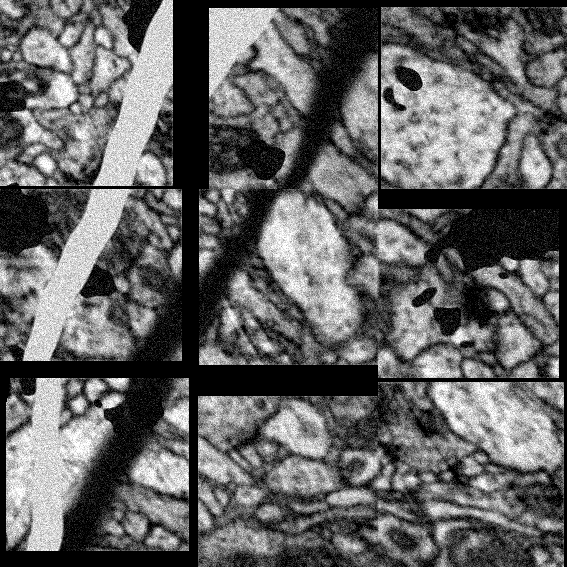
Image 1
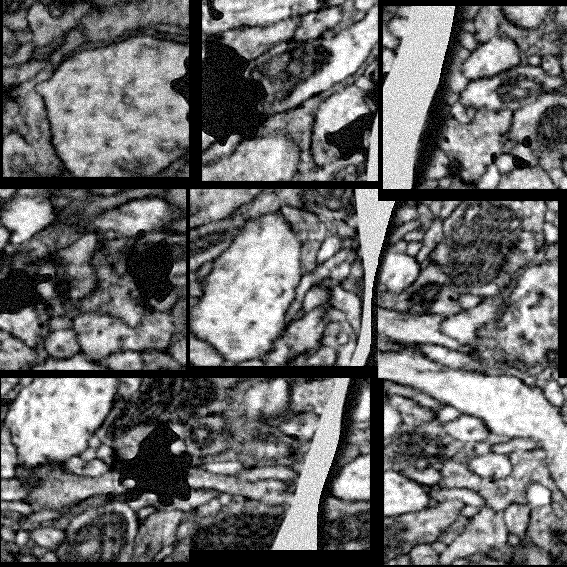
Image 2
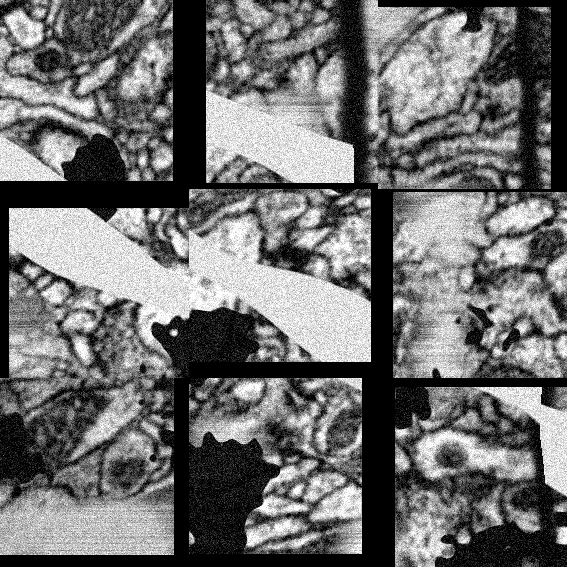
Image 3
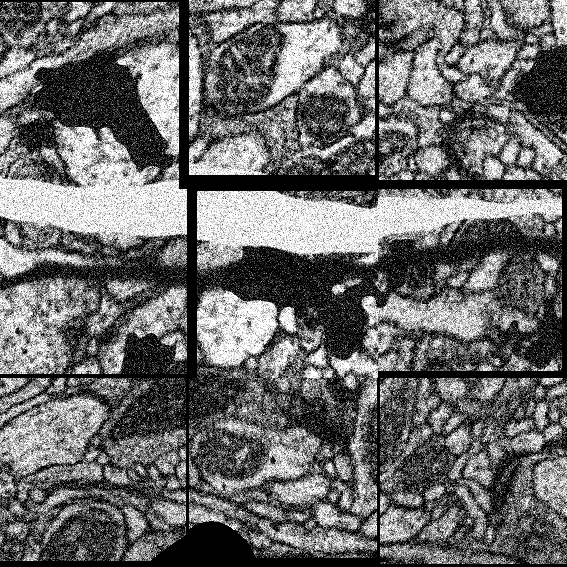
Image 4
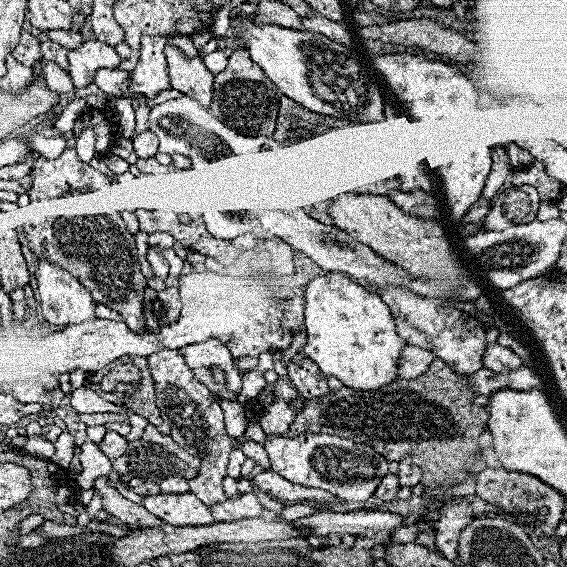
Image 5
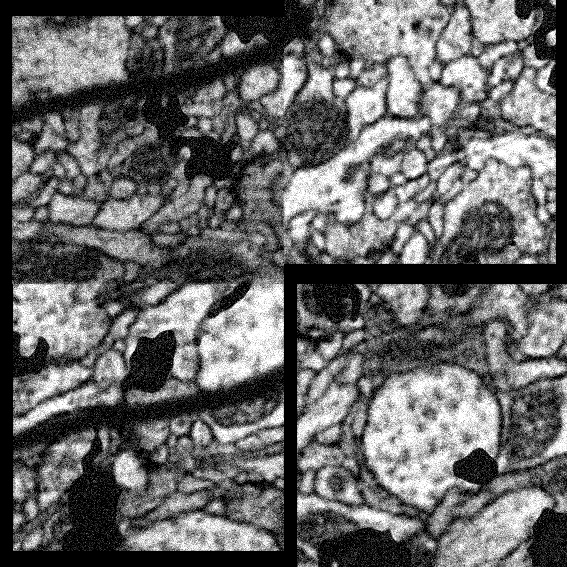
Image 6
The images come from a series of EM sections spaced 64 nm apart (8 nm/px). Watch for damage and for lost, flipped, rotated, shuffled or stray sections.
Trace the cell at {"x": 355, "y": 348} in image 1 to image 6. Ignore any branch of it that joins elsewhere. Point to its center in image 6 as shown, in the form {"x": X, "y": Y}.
{"x": 184, "y": 364}

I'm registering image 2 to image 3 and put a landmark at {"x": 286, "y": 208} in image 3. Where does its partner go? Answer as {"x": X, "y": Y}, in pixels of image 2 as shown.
{"x": 308, "y": 231}

